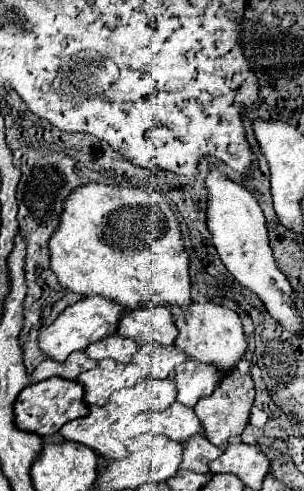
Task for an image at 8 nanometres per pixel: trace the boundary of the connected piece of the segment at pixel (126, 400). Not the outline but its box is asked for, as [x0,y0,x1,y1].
[111,379,177,413]

